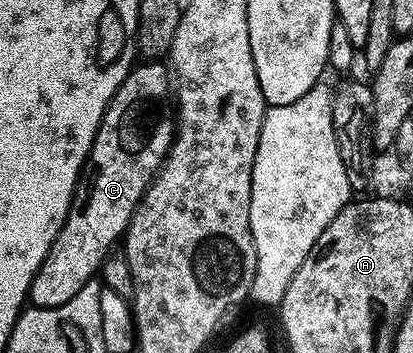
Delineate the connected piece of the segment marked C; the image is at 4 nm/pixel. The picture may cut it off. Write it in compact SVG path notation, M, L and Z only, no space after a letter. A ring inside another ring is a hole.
M139 62L131 69L131 73L121 82L115 96L109 102L105 114L101 118L101 126L95 135L91 153L87 155L85 171L80 179L75 196L71 199L71 209L67 215L67 223L57 234L45 262L37 270L31 283L30 303L37 308L61 306L81 290L81 286L96 279L107 257L112 255L111 247L124 239L127 228L131 224L133 214L147 193L155 175L159 172L163 160L171 152L171 144L175 141L175 125L177 108L173 103L173 80L169 68L163 62Z

